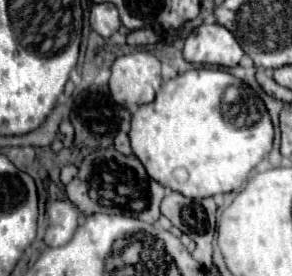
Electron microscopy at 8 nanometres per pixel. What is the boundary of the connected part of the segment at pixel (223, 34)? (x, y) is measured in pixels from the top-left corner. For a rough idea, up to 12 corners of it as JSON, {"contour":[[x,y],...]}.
{"contour":[[201,24],[187,38],[191,64],[231,68],[243,58],[221,24]]}

